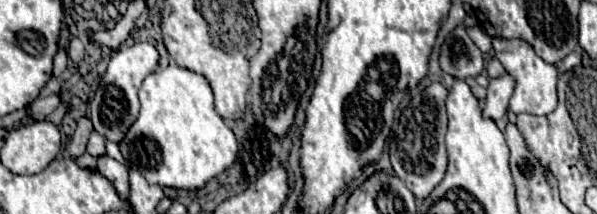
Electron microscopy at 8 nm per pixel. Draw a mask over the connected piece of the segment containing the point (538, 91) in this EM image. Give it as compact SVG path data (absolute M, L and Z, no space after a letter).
M493 38L493 50L495 50L495 56L499 58L499 62L505 66L505 70L509 74L513 74L515 80L517 80L515 92L513 92L511 102L509 102L509 108L515 114L527 112L527 114L543 116L543 114L549 114L551 110L555 110L555 106L557 106L557 92L555 92L557 68L553 64L547 64L545 60L541 60L535 54L533 46L529 42L525 42L525 40Z

